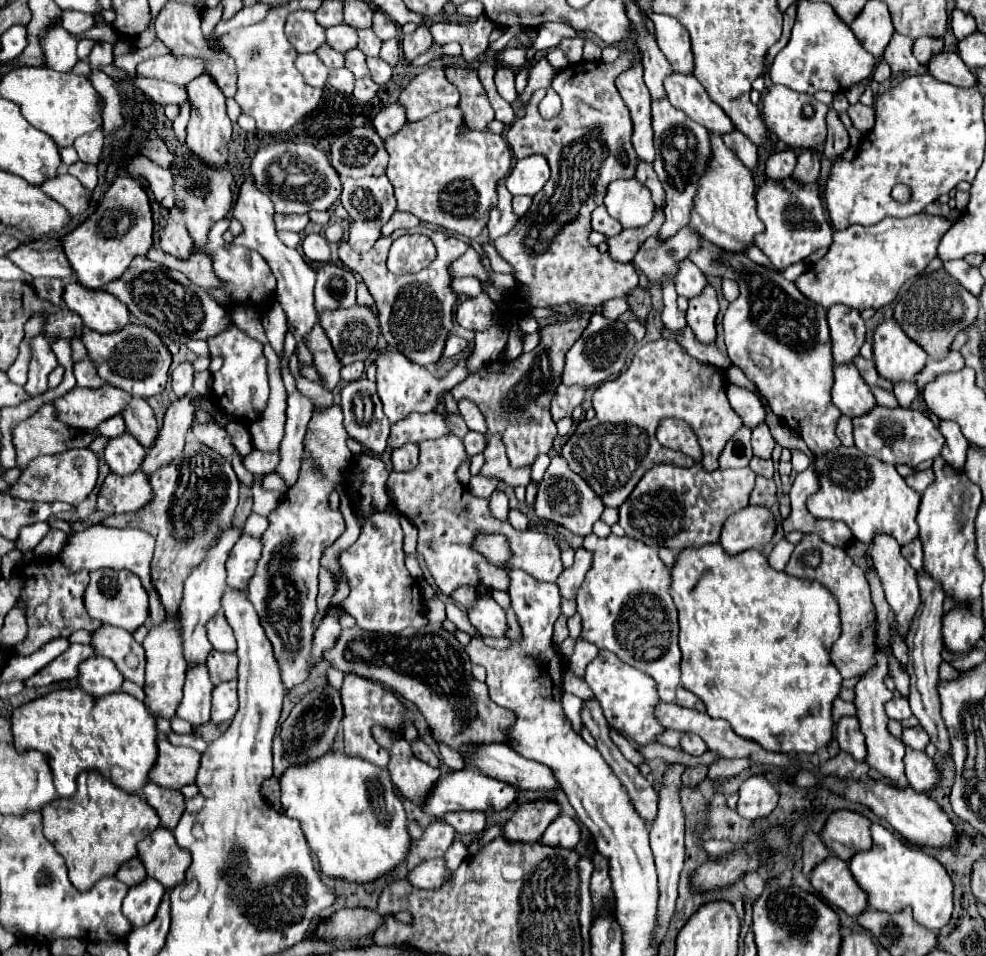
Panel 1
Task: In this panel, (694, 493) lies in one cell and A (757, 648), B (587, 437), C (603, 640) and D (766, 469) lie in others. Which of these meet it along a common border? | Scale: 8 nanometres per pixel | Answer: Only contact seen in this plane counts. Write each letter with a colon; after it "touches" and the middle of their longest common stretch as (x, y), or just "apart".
A: touches (698, 547)
B: touches (694, 434)
C: touches (641, 542)
D: touches (753, 470)

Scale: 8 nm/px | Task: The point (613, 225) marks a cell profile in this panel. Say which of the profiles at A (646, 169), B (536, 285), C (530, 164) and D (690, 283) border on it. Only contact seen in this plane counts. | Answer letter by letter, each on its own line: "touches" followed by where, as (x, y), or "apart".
A: apart
B: touches (591, 214)
C: apart
D: apart

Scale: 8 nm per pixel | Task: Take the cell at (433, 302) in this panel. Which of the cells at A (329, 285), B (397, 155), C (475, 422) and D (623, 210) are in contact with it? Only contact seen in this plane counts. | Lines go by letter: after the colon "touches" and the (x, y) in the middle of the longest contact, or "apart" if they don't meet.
A: touches (349, 268)
B: touches (455, 234)
C: apart
D: apart

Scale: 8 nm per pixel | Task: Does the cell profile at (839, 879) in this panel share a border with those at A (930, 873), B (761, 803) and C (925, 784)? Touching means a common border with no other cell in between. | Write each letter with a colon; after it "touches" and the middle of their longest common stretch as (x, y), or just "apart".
A: touches (857, 884)
B: apart
C: apart

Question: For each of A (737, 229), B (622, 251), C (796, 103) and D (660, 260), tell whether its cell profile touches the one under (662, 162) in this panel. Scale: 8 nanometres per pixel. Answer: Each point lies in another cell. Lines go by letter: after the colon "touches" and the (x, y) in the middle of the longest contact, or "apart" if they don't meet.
A: touches (701, 176)
B: touches (664, 220)
C: apart
D: touches (672, 235)

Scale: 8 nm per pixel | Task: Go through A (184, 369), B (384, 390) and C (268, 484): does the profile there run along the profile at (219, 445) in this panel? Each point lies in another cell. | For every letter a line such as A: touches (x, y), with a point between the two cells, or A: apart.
A: apart
B: apart
C: apart

